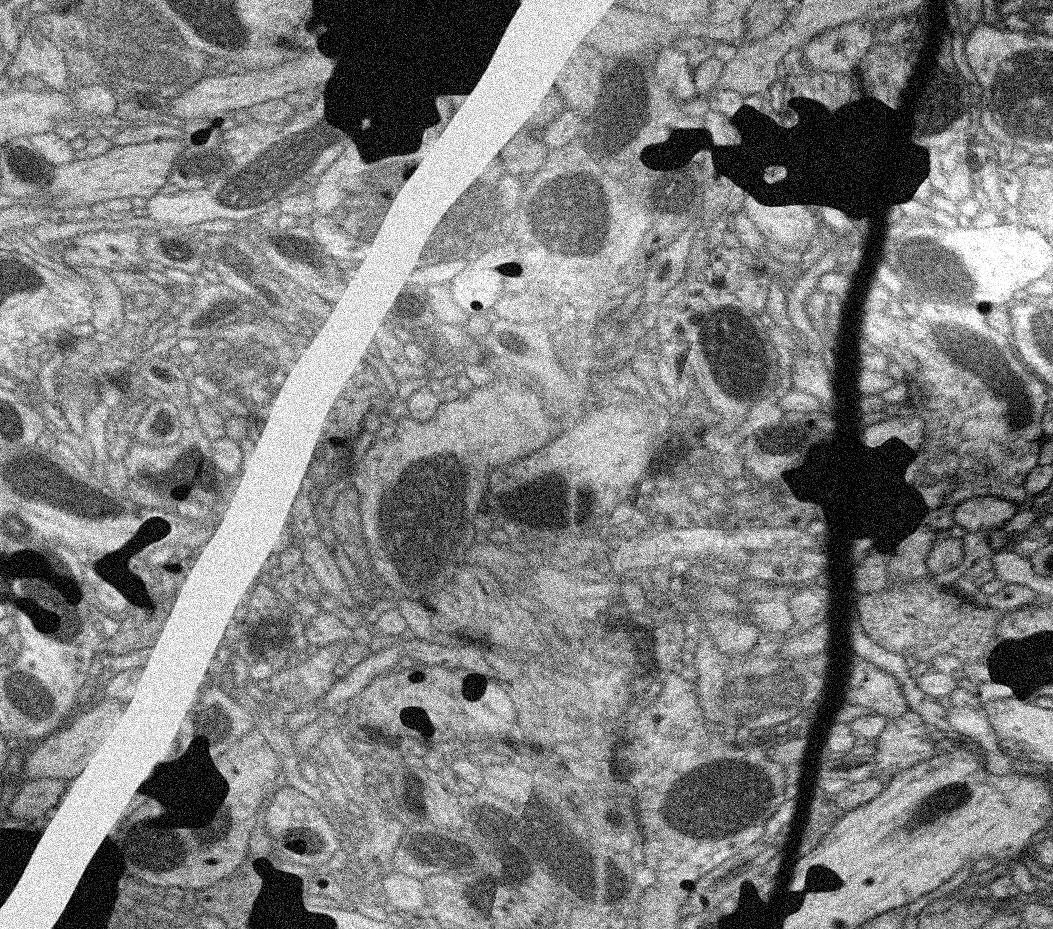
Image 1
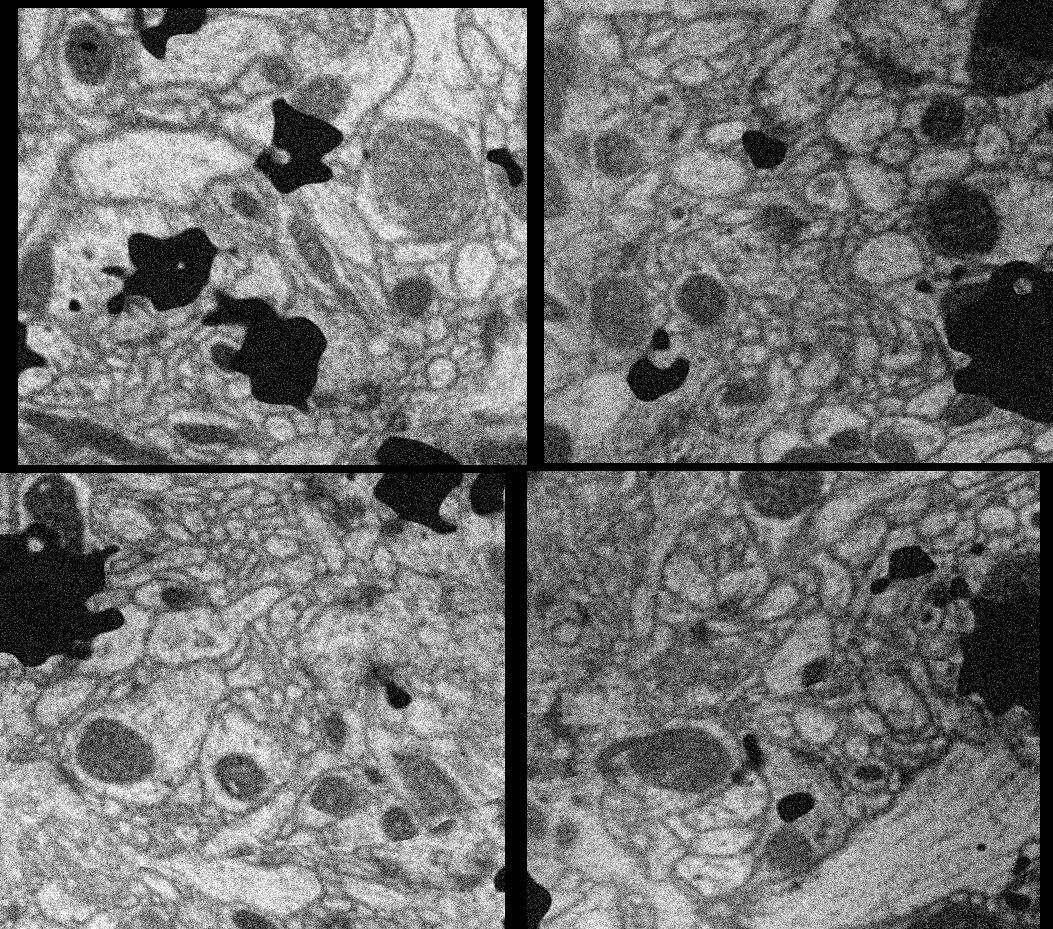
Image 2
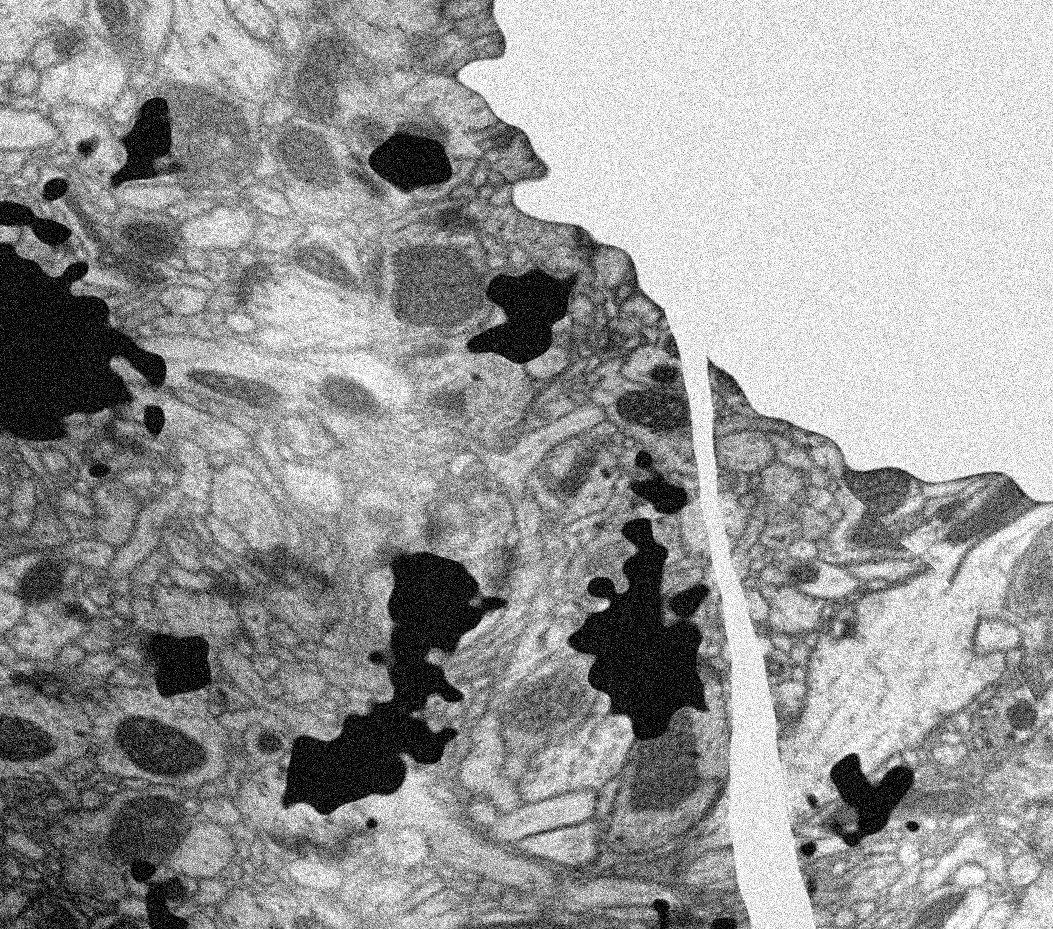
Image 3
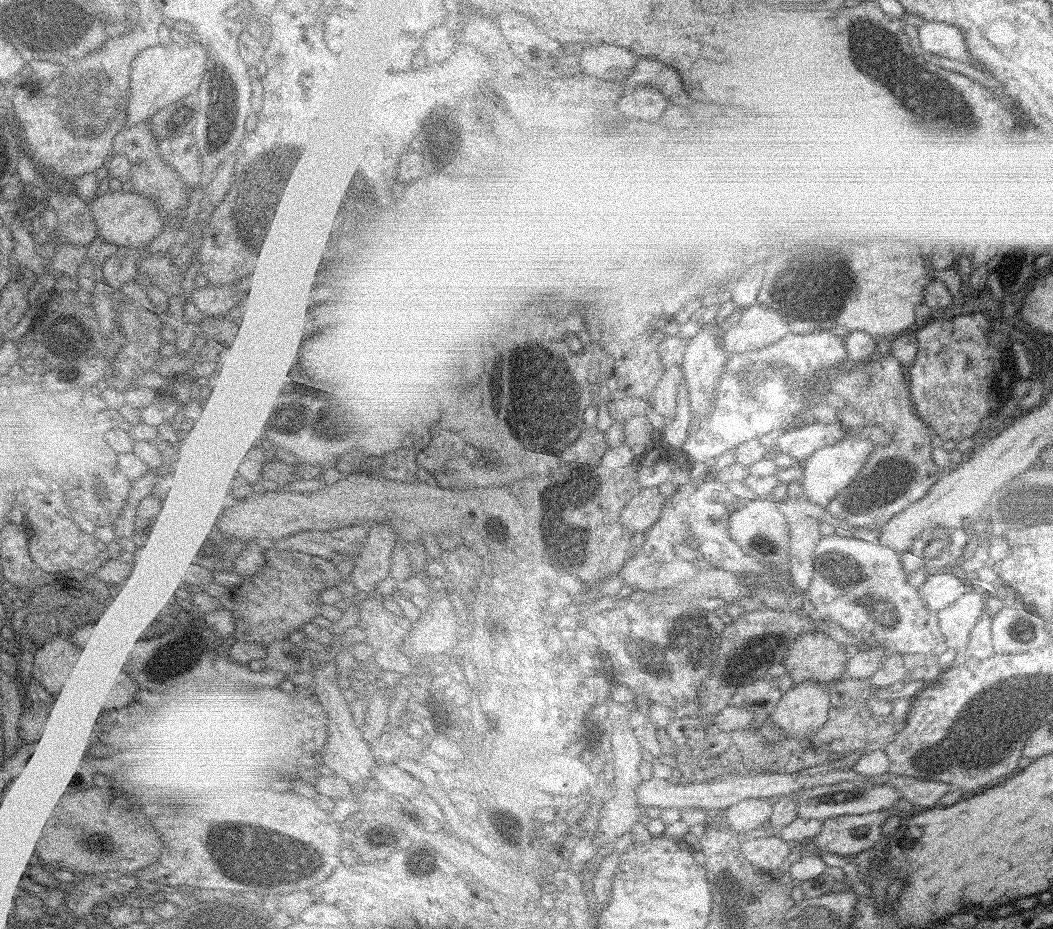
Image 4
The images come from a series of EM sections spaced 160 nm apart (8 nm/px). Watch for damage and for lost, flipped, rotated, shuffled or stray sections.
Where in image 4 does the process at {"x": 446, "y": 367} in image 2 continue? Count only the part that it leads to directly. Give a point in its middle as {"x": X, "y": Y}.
{"x": 382, "y": 438}

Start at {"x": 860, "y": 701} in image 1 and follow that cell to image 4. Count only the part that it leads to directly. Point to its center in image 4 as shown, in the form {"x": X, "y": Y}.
{"x": 847, "y": 837}

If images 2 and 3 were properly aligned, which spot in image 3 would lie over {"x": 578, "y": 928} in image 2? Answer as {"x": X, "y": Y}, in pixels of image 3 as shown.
{"x": 437, "y": 913}

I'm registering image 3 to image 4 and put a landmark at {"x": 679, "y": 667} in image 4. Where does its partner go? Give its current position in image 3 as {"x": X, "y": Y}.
{"x": 584, "y": 481}

